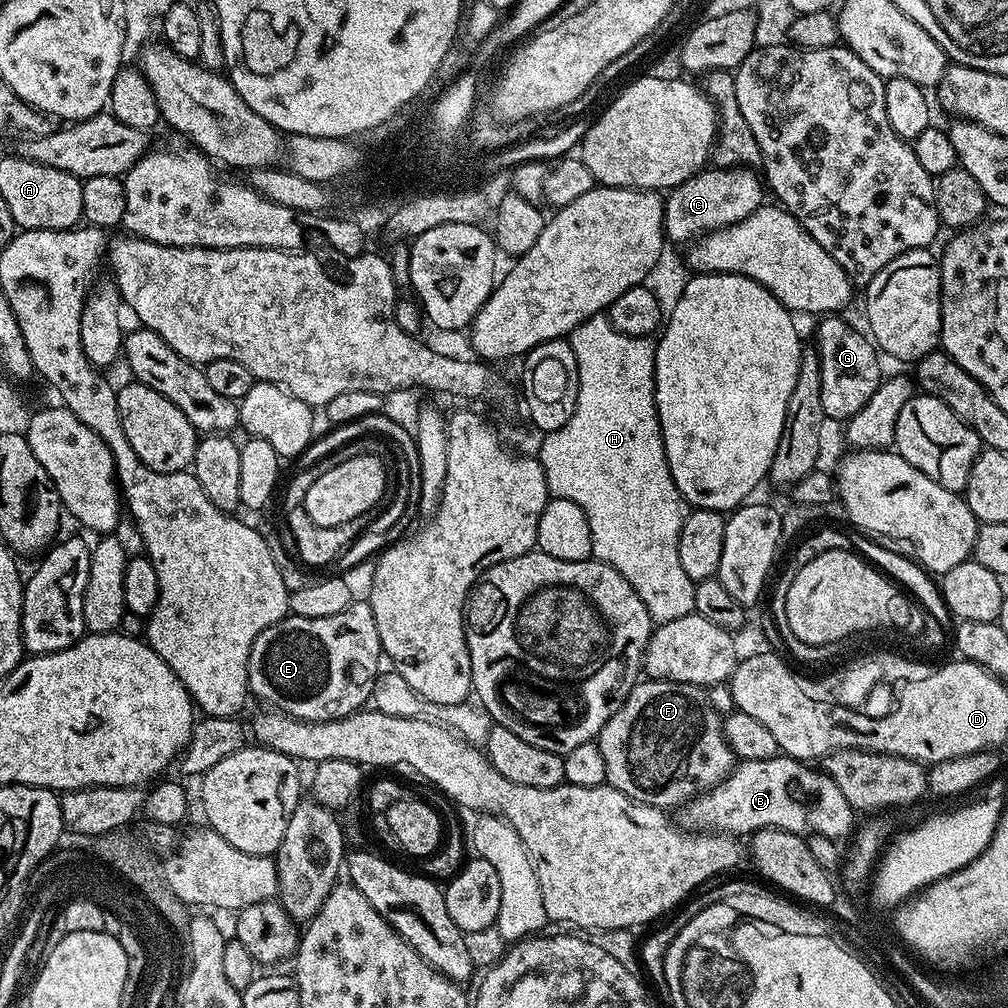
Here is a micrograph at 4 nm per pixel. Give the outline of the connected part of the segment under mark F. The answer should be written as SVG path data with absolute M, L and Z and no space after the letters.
M641 679L622 706L602 726L598 737L602 758L606 761L606 781L613 788L622 790L638 804L655 808L679 809L695 796L710 791L732 773L734 757L724 738L721 713L714 711L703 687L679 684L673 680Z

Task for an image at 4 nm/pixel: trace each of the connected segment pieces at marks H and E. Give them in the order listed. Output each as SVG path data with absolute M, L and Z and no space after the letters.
M607 315L592 316L586 322L578 325L570 334L570 343L574 354L578 358L578 402L574 406L574 414L562 430L554 430L543 437L538 451L538 459L542 470L546 474L546 486L549 493L555 499L569 500L578 506L586 514L586 522L590 522L590 534L592 535L592 556L601 560L602 563L608 564L630 586L634 586L634 594L642 598L650 618L656 624L665 624L674 622L674 618L693 615L694 612L694 590L696 584L686 578L686 570L682 570L682 561L678 559L678 538L684 525L684 520L689 514L690 506L682 498L678 486L674 486L674 478L670 474L670 466L666 462L666 450L662 442L660 433L660 423L658 422L658 410L656 409L656 395L654 394L654 382L656 381L656 346L655 343L647 336L627 336L618 330L608 321Z
M353 602L346 606L346 610L338 610L338 614L326 614L326 618L302 618L291 614L284 619L274 622L274 626L266 626L254 638L254 646L250 646L250 658L248 659L248 690L253 697L261 700L261 705L269 709L284 712L287 716L293 716L299 720L309 720L310 722L322 722L323 720L337 720L343 716L348 716L351 712L361 711L371 701L372 688L376 685L376 678L381 671L382 649L378 638L378 626L374 622L372 607L367 602Z

